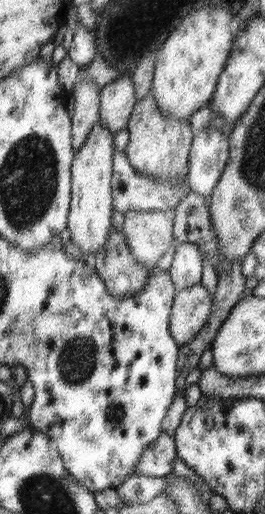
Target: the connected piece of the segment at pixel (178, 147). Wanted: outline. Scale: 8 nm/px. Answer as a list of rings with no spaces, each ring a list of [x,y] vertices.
[[[154,92],[142,100],[138,100],[129,121],[129,142],[124,150],[128,154],[132,165],[139,173],[144,173],[155,179],[166,179],[163,183],[169,183],[171,179],[183,177],[189,173],[191,147],[193,145],[194,131],[190,118],[178,119],[166,116],[158,100],[154,98]]]

